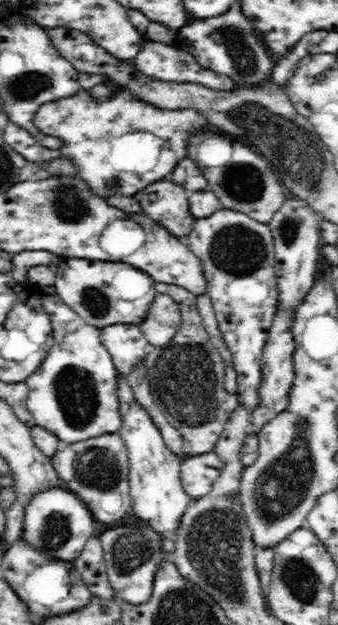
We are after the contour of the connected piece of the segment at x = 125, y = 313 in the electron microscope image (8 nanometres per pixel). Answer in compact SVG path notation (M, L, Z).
M67 258L55 266L57 278L55 284L57 294L78 316L87 321L87 324L95 328L105 328L107 325L133 323L138 325L147 316L148 306L157 293L157 283L151 275L126 262L111 262L104 260L79 260L79 258Z

